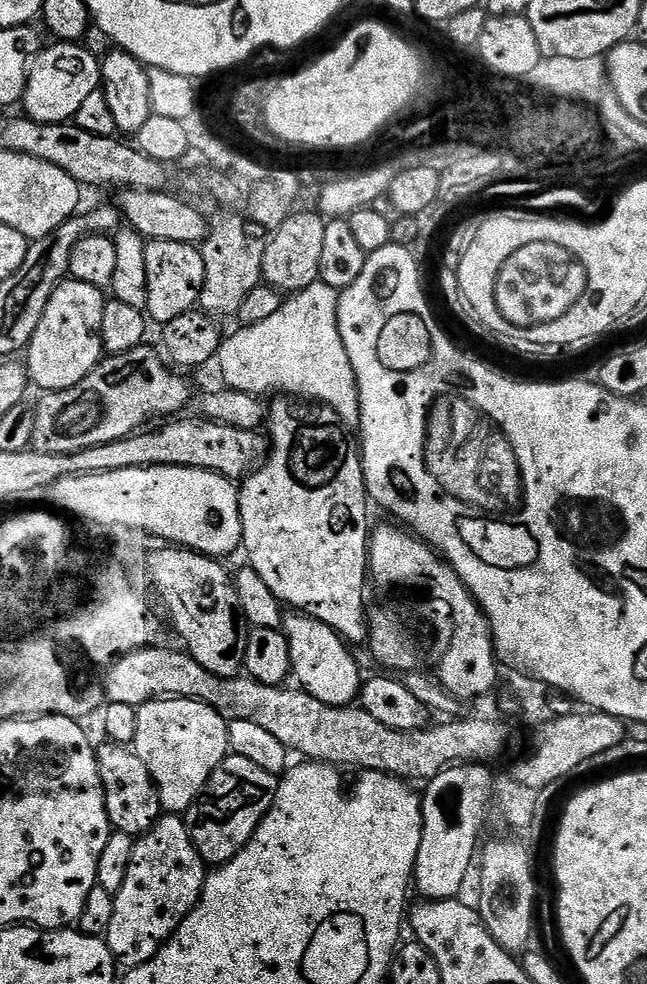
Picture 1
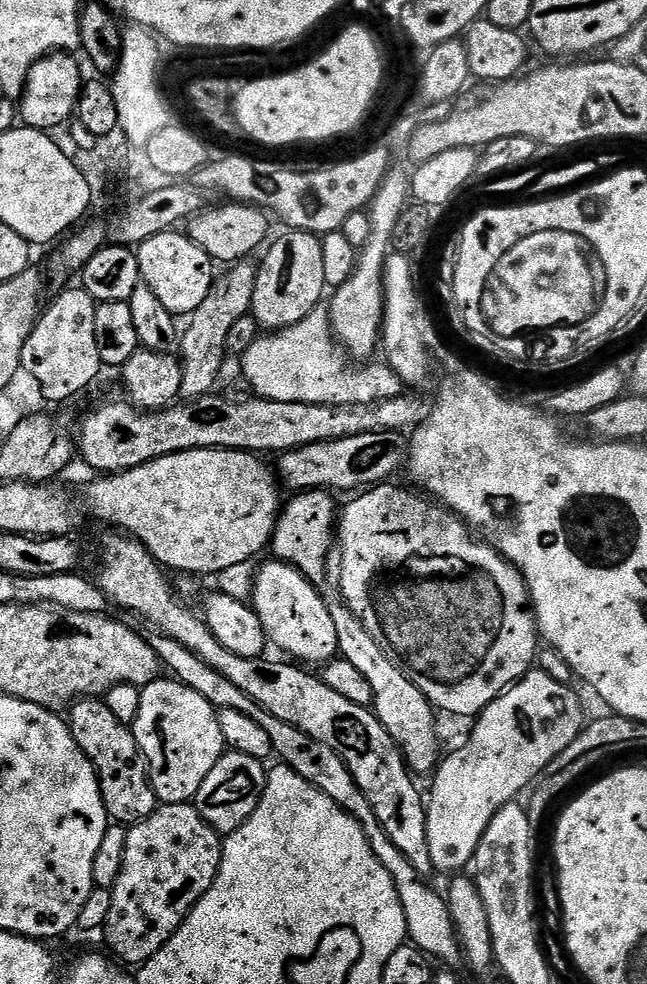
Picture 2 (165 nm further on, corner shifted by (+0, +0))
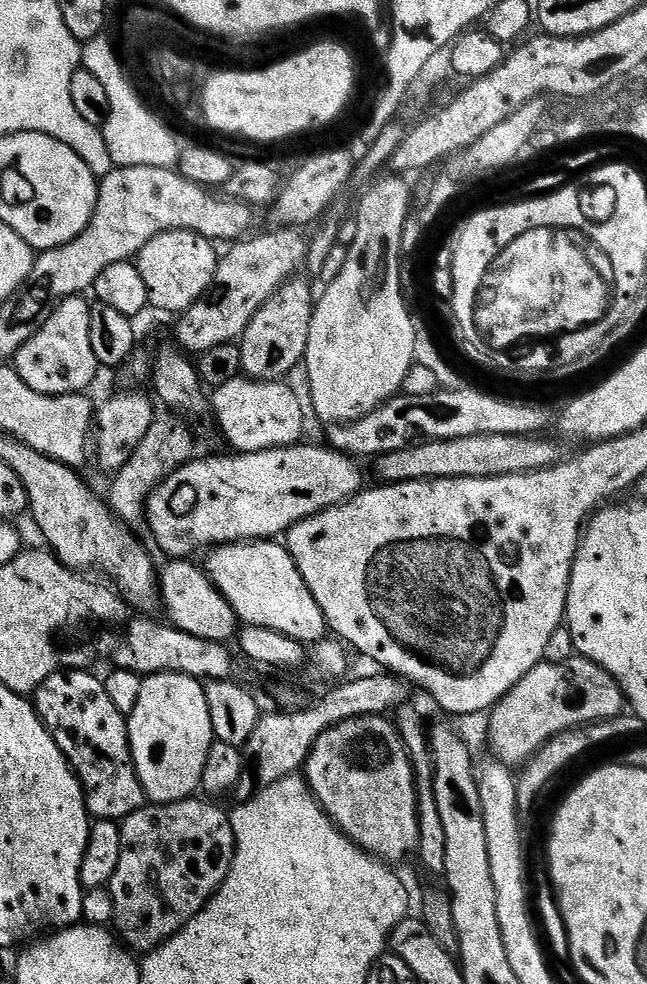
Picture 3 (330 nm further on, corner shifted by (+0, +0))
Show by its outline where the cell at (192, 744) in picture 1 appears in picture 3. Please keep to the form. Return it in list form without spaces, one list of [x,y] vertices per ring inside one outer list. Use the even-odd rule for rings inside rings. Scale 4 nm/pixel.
[[[154,674],[144,677],[138,706],[127,717],[128,737],[144,795],[158,804],[187,800],[200,788],[202,770],[214,737],[210,726],[210,706],[206,706],[204,684],[186,674]]]

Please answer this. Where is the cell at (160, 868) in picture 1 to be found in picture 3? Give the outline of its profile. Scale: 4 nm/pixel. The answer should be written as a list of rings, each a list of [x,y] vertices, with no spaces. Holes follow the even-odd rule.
[[[189,798],[173,804],[153,803],[139,808],[120,824],[122,834],[122,858],[118,858],[118,870],[110,885],[114,902],[114,932],[133,953],[147,954],[169,940],[213,894],[215,894],[232,865],[236,849],[236,835],[227,811],[219,808],[219,803],[207,799]]]

